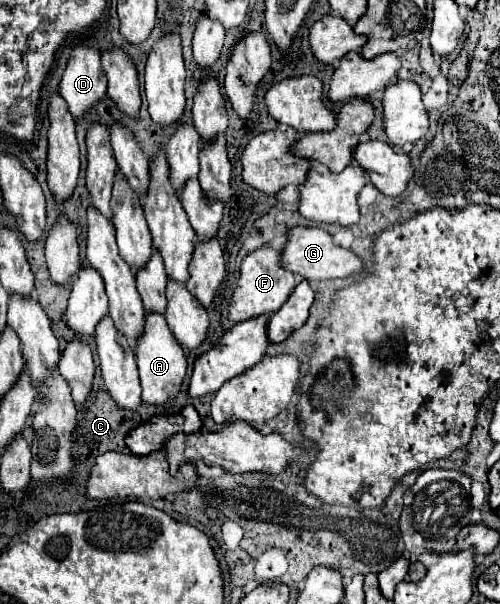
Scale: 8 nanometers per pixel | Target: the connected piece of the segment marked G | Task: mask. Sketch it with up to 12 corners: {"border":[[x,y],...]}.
{"border":[[293,227],[281,265],[307,281],[363,271],[319,227]]}

